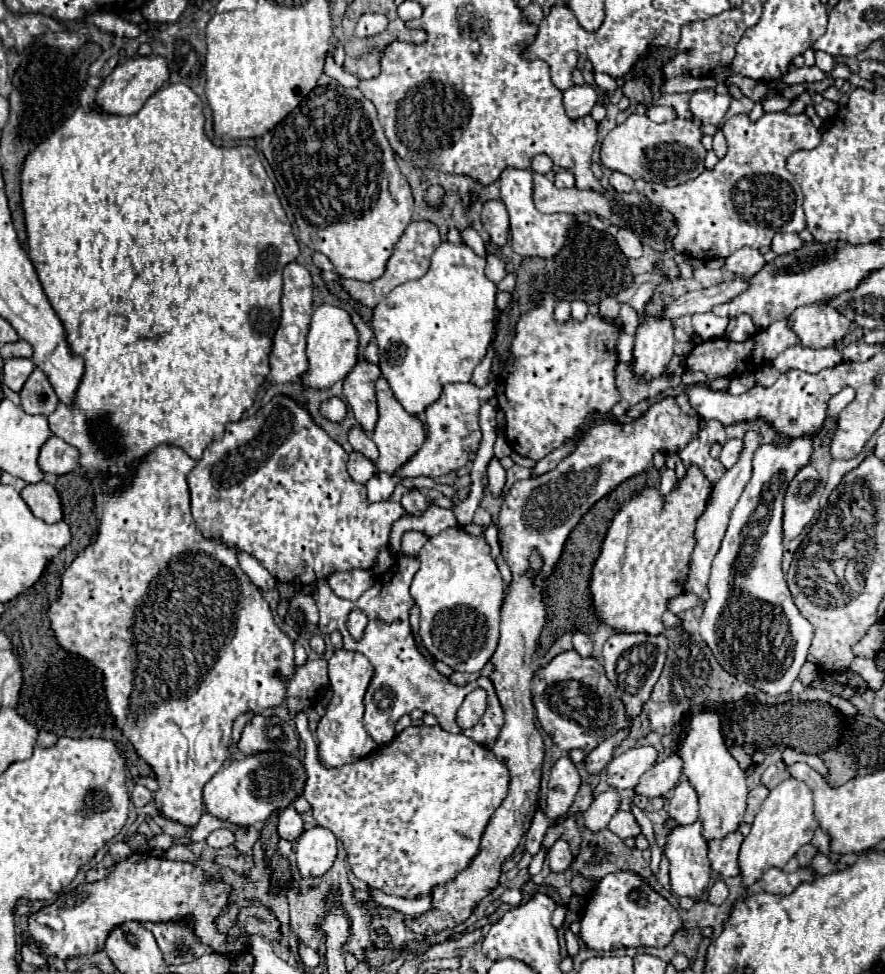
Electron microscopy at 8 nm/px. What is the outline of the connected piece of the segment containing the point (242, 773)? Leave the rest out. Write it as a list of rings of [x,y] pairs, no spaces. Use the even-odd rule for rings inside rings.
[[[260,752],[246,758],[238,758],[224,766],[204,786],[206,810],[236,826],[262,826],[274,810],[284,810],[302,794],[306,780],[304,766],[298,756],[282,752]]]

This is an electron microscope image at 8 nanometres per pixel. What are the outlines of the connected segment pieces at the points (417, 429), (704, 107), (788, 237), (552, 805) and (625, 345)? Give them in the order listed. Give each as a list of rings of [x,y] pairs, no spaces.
[[[380,376],[376,380],[376,398],[378,398],[378,422],[376,422],[376,428],[372,432],[372,440],[374,444],[378,446],[380,450],[380,456],[378,456],[378,462],[376,462],[376,468],[382,470],[382,472],[388,472],[392,474],[394,470],[398,470],[404,462],[408,462],[422,446],[424,438],[426,438],[426,430],[424,430],[424,424],[418,416],[414,414],[408,414],[402,404],[394,398],[392,390],[390,390],[390,384],[384,376]]]
[[[704,92],[704,94],[692,94],[690,96],[690,110],[702,120],[702,124],[720,124],[724,120],[724,114],[728,112],[732,96],[730,94],[716,94],[716,92]]]
[[[778,232],[774,236],[774,240],[772,240],[772,250],[778,256],[782,256],[786,252],[794,252],[798,248],[802,248],[802,240],[800,240],[798,234],[782,234],[782,232]]]
[[[562,756],[550,772],[548,780],[548,810],[546,818],[550,822],[556,822],[558,818],[566,816],[568,808],[574,802],[574,796],[580,788],[582,780],[578,774],[578,768],[570,760],[570,756]]]
[[[620,334],[618,338],[618,358],[624,364],[632,364],[632,348],[634,348],[634,338],[628,334]]]

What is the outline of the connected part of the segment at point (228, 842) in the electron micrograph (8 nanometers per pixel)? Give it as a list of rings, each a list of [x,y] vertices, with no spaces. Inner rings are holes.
[[[228,828],[214,830],[214,832],[206,838],[208,846],[212,846],[212,848],[226,848],[226,846],[232,846],[234,840],[236,840],[236,836],[234,836],[234,832],[228,830]]]

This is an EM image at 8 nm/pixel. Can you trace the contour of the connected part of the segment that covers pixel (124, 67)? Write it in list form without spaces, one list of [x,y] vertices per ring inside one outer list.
[[[136,56],[126,60],[124,64],[118,64],[114,72],[104,78],[98,96],[94,100],[98,110],[104,110],[108,114],[120,114],[120,116],[132,116],[136,114],[148,96],[152,96],[158,88],[162,88],[170,78],[168,60],[164,56]]]

